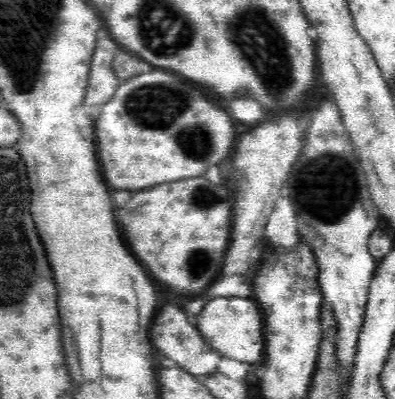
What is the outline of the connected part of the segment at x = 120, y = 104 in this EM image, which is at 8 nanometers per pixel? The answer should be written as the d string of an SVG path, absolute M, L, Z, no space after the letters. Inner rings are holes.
M153 68L151 73L135 75L127 81L120 82L113 97L102 105L99 119L95 119L97 153L103 167L105 179L109 177L111 189L141 191L155 185L169 184L171 181L202 177L205 170L231 151L235 143L234 121L229 113L219 105L209 101L199 89L186 84L170 73Z

